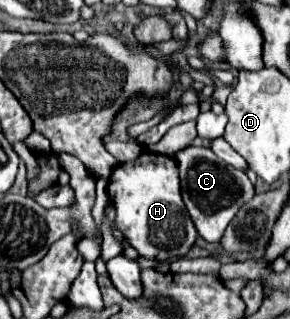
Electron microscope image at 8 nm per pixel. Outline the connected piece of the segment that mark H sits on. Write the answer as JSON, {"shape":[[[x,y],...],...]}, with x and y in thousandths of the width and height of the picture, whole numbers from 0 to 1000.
{"shape":[[[497,470],[462,508],[407,514],[372,564],[372,614],[400,658],[400,715],[421,721],[490,809],[545,821],[621,809],[683,746],[628,633],[614,514],[586,489]]]}

